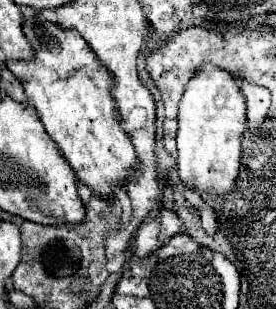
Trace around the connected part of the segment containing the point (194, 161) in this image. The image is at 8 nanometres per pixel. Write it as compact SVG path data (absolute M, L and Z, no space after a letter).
M215 65L197 69L183 91L177 115L177 167L183 183L203 191L229 193L239 171L245 125L245 97L237 81Z

